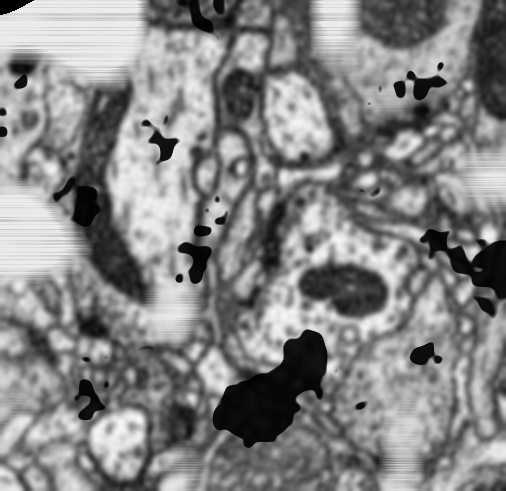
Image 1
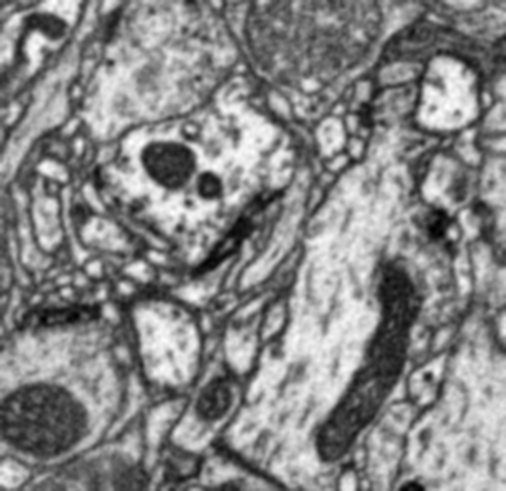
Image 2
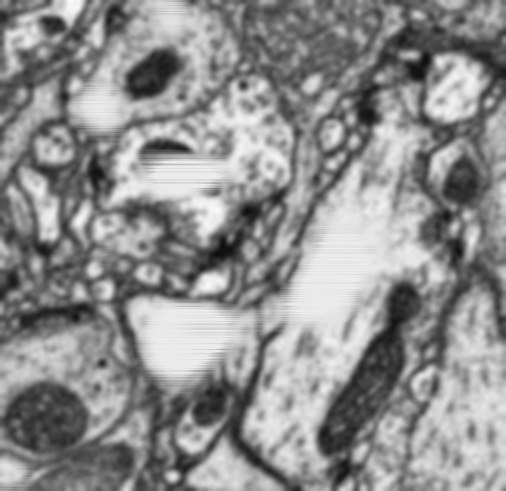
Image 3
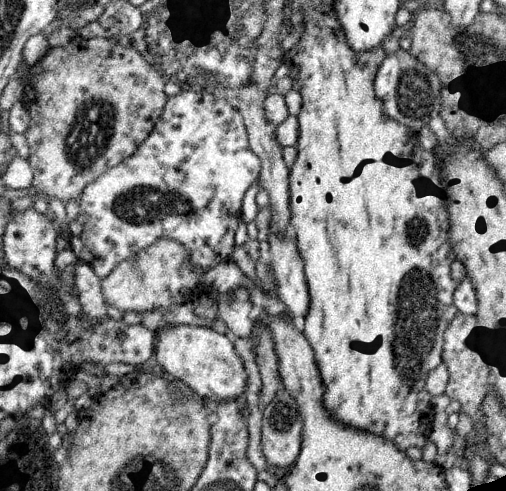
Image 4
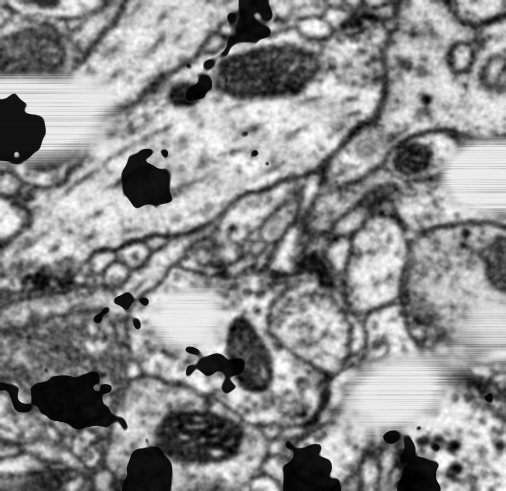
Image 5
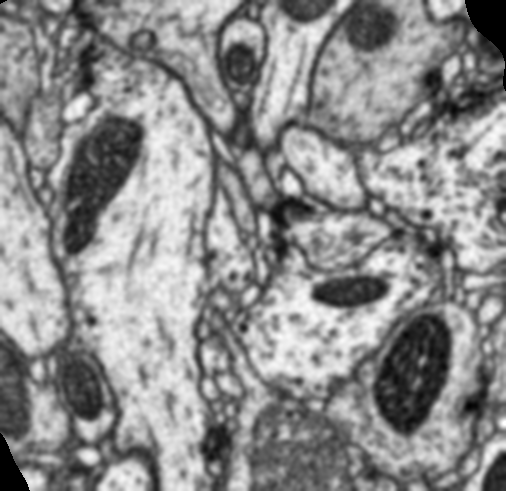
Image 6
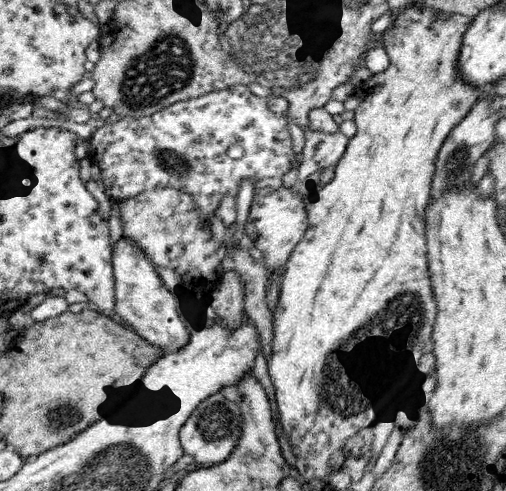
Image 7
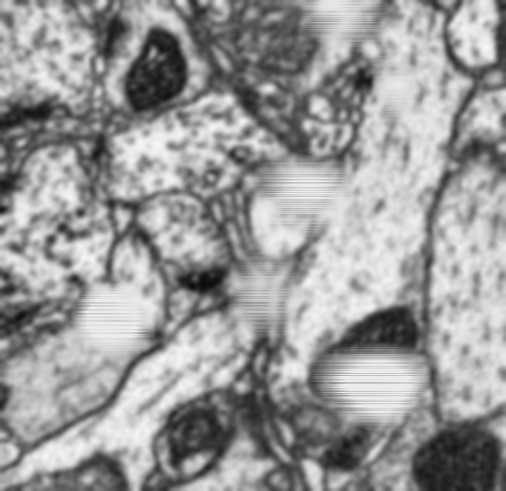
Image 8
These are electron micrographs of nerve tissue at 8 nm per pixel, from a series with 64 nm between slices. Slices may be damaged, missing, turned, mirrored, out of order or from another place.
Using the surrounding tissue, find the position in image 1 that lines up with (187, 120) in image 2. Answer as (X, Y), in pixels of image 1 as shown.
(356, 342)

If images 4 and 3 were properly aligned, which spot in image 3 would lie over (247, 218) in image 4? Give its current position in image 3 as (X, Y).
(260, 218)

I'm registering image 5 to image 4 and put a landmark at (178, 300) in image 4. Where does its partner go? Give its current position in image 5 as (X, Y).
(330, 297)

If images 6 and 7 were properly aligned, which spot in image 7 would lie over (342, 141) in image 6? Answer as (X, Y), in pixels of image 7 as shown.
(122, 327)

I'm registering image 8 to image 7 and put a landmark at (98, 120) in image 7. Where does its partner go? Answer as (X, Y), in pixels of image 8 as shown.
(106, 129)

